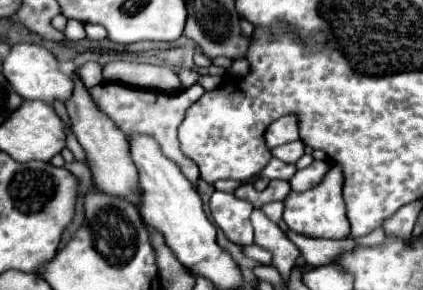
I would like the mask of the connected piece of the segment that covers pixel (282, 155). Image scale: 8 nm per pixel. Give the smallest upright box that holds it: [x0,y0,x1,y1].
[272,139,304,163]

